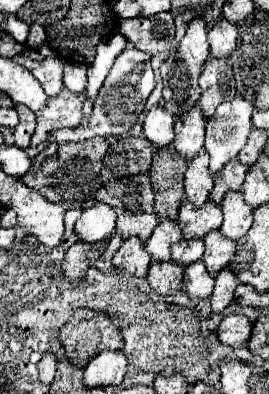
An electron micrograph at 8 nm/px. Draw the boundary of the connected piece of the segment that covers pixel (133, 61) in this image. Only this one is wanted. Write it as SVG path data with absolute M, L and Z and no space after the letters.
M135 48L123 50L121 56L115 60L113 68L109 70L107 78L105 78L105 82L99 90L99 96L93 104L91 118L83 120L77 128L55 130L51 134L51 138L47 140L47 144L53 142L53 140L57 140L59 144L61 142L81 142L81 140L93 138L93 136L103 136L105 138L105 136L121 136L121 134L129 132L137 124L153 88L155 88L155 80L153 80L153 70L151 70L149 56L143 56L143 52L139 52Z

